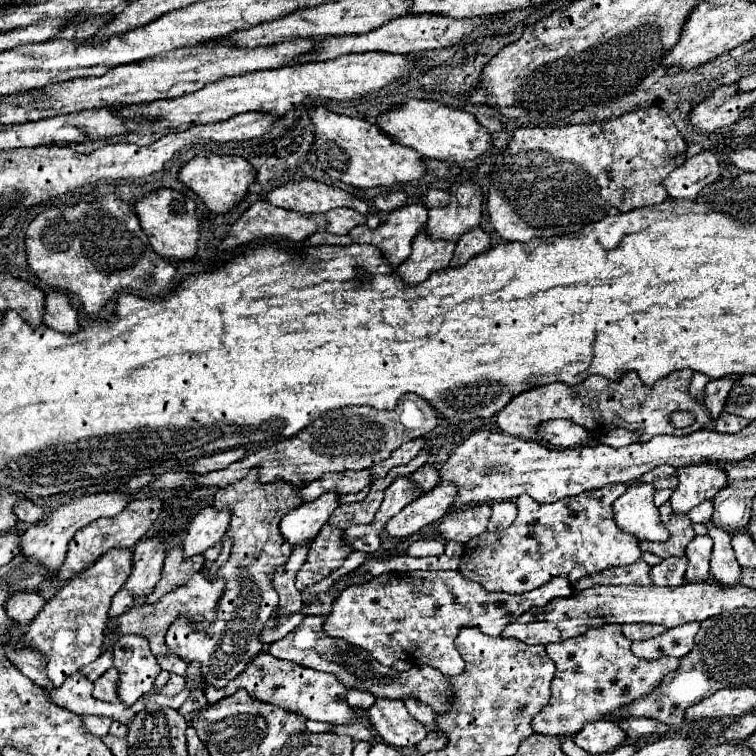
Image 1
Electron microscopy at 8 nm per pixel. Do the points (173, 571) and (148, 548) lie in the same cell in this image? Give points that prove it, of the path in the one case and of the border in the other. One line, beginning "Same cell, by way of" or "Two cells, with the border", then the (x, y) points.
Two cells, with the border (145, 604), (147, 597), (151, 595), (151, 593), (153, 593), (155, 587), (157, 586), (157, 583), (159, 583), (160, 581), (166, 554)

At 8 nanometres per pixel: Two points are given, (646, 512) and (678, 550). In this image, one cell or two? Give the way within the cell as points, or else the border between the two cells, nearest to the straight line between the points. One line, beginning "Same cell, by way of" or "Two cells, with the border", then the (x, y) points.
Two cells, with the border (640, 542), (646, 541), (652, 544), (661, 544), (669, 540), (669, 532), (661, 521), (658, 508)

